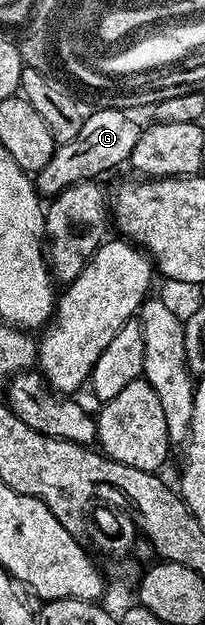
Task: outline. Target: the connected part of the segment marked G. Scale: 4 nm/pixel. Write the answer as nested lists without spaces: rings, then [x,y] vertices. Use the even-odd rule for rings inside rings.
[[[93,108],[85,116],[82,131],[70,139],[70,143],[56,146],[54,155],[40,173],[35,174],[34,184],[41,198],[57,197],[66,187],[77,185],[83,181],[96,181],[103,173],[116,169],[127,162],[132,156],[134,145],[138,143],[141,122],[135,121],[135,116],[129,115],[123,109]]]

